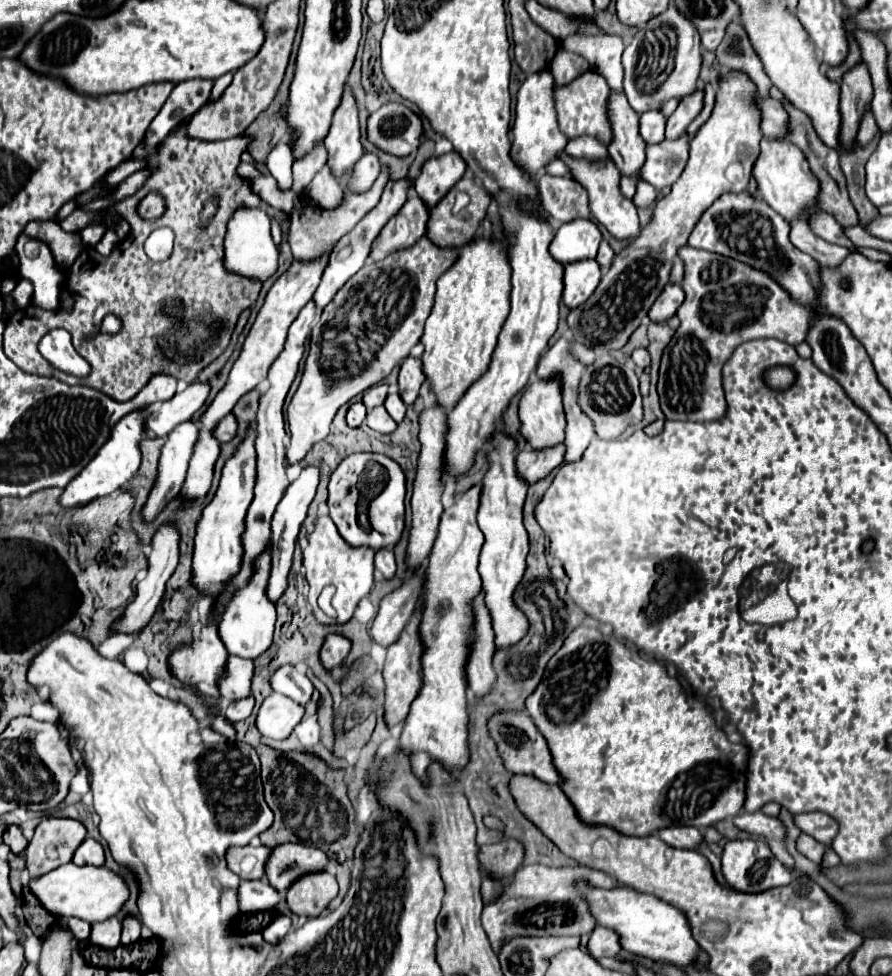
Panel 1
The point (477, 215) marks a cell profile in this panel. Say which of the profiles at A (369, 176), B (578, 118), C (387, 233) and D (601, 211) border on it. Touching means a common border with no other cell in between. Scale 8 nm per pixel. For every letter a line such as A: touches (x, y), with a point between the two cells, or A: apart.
A: apart
B: apart
C: touches (426, 222)
D: apart

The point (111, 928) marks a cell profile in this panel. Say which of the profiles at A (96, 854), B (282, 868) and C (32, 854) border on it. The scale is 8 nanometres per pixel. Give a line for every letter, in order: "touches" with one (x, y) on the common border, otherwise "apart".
A: apart
B: apart
C: apart

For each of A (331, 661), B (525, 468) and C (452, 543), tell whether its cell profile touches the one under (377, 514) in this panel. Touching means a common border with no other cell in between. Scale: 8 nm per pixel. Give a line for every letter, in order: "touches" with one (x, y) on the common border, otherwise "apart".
A: apart
B: apart
C: apart

